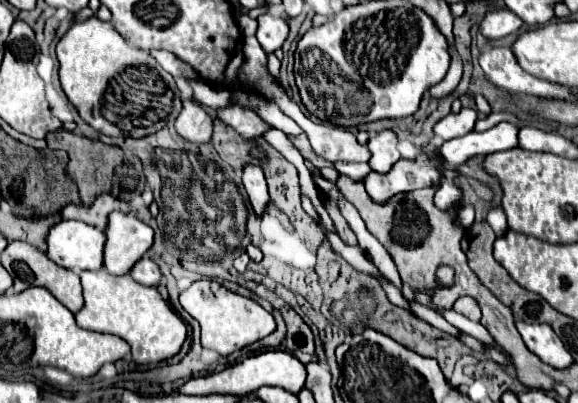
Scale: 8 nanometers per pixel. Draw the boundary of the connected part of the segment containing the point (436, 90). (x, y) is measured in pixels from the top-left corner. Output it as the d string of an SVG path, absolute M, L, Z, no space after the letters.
M452 45L452 65L450 65L444 81L432 85L430 95L432 95L432 97L448 97L448 95L456 89L460 77L462 77L462 65L460 65L458 55L456 55L456 49L454 49L454 45Z

